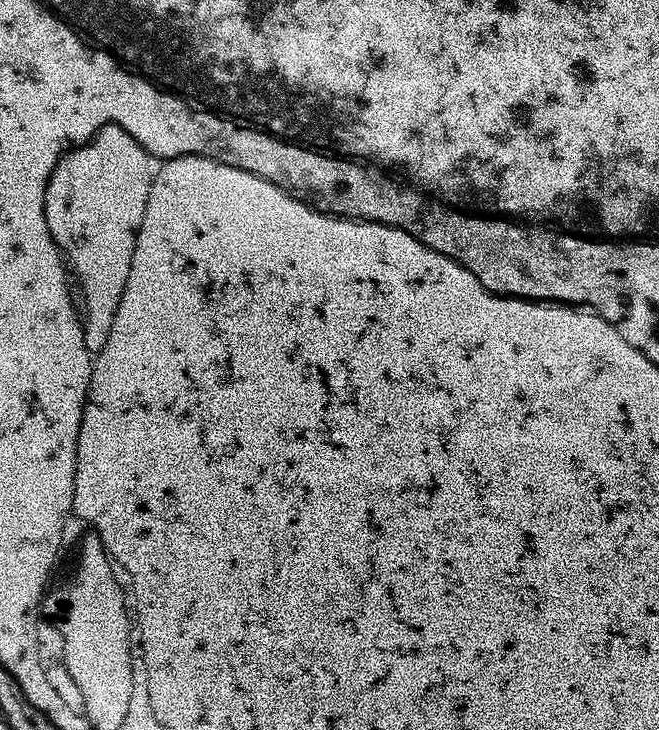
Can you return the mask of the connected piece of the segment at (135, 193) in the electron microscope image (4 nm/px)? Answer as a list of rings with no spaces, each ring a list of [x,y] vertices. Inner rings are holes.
[[[115,124],[114,126],[102,126],[96,132],[96,140],[88,140],[89,148],[84,148],[84,152],[65,152],[56,168],[51,172],[48,179],[48,185],[44,191],[47,201],[47,210],[49,215],[49,223],[52,230],[56,234],[56,238],[60,240],[64,248],[69,252],[69,257],[73,261],[76,270],[74,271],[74,284],[80,287],[80,296],[84,299],[84,308],[82,304],[82,323],[84,325],[84,341],[86,342],[88,352],[93,354],[100,352],[102,346],[106,346],[106,342],[110,338],[110,326],[114,326],[114,314],[118,314],[118,302],[122,302],[122,290],[126,290],[126,278],[130,278],[130,258],[134,258],[134,246],[136,245],[136,235],[140,229],[142,222],[142,214],[146,210],[146,198],[150,198],[150,186],[154,175],[154,160],[149,156],[147,150],[136,141],[130,134],[122,132],[122,126]]]

